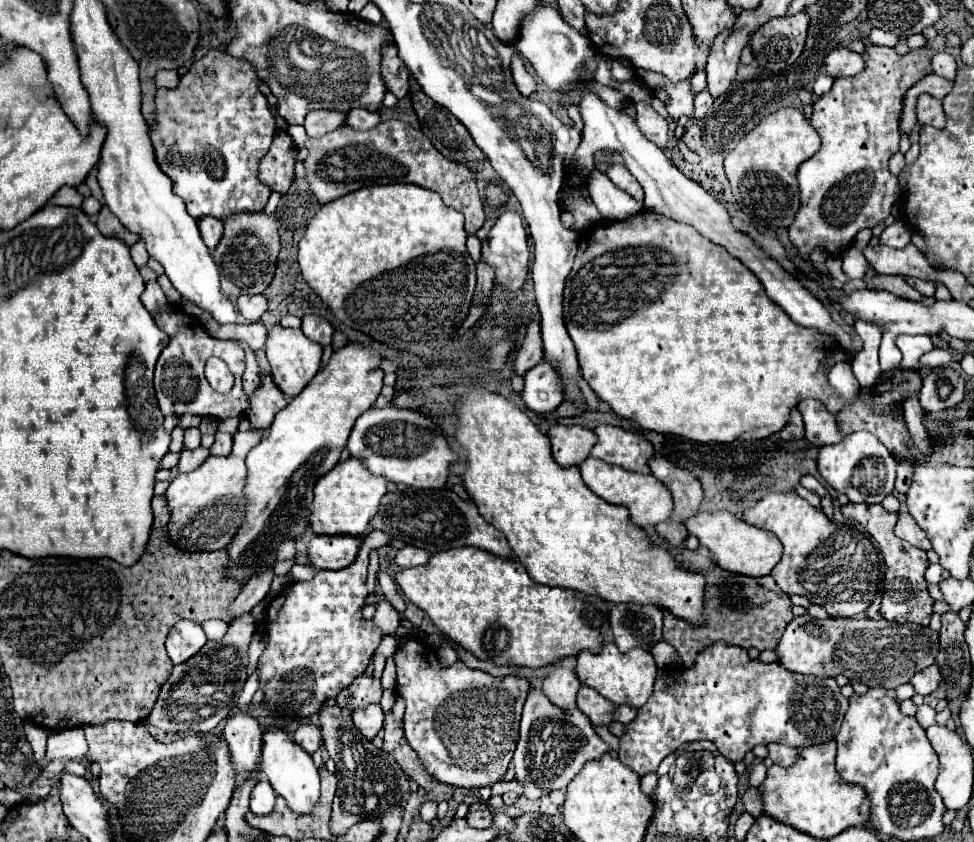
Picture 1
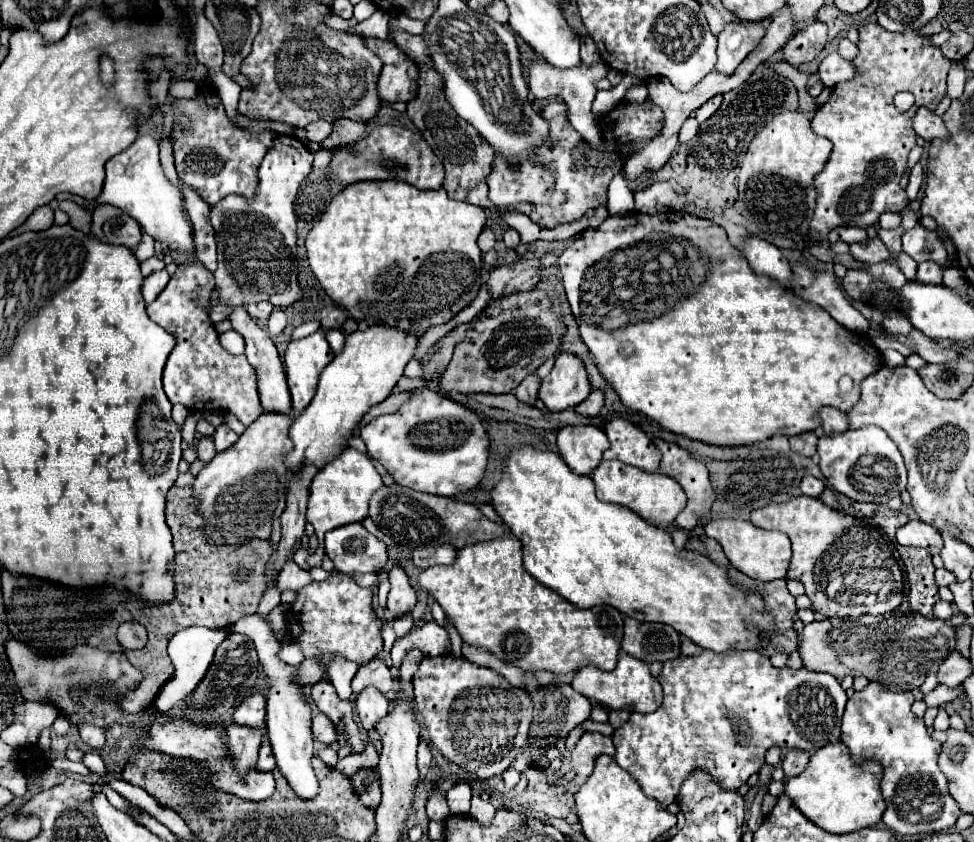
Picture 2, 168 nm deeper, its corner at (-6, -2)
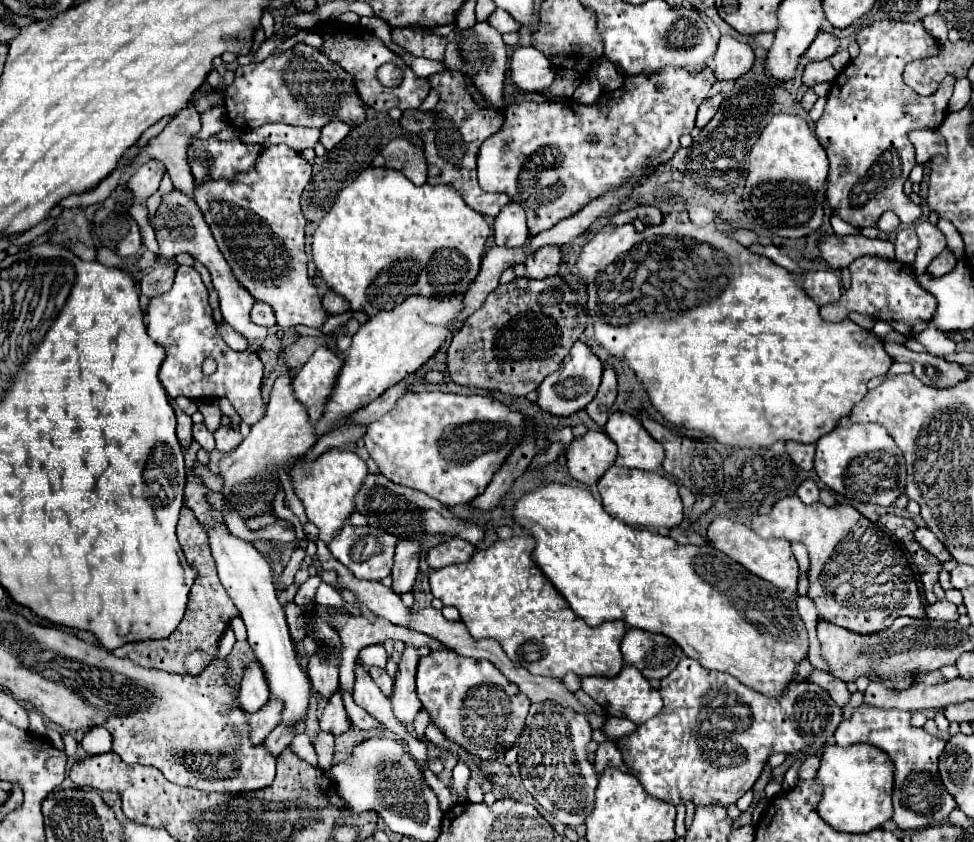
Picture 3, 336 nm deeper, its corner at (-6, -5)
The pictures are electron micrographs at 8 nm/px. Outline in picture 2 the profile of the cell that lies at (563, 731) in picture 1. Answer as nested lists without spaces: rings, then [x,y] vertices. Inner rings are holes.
[[[584,733],[582,739],[576,743],[572,757],[570,757],[570,767],[574,775],[584,781],[592,775],[594,763],[600,755],[614,755],[612,739],[604,737],[602,733]]]

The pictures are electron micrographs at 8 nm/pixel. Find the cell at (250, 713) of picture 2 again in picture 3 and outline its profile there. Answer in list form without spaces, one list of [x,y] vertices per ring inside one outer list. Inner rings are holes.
[[[252,662],[246,670],[244,670],[244,680],[238,692],[238,702],[240,708],[246,714],[254,714],[256,710],[260,710],[270,698],[270,690],[266,684],[266,678],[262,674],[262,668],[258,662]]]

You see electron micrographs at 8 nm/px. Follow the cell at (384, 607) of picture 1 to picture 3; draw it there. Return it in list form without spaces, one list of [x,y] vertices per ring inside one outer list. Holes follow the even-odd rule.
[[[400,540],[396,544],[396,556],[394,556],[394,568],[392,568],[392,590],[396,594],[412,592],[416,574],[418,574],[418,554],[420,544]]]

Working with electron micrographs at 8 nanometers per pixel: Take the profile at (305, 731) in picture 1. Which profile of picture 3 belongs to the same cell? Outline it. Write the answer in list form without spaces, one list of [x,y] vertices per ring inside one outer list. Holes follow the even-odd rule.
[[[334,694],[332,700],[328,702],[328,706],[322,710],[320,730],[322,732],[330,732],[332,736],[340,736],[348,728],[350,728],[350,724],[348,724],[348,718],[346,718],[342,696],[340,694]]]

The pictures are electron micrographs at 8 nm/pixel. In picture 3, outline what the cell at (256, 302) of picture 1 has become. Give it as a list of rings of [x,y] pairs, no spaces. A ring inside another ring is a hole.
[[[256,302],[256,304],[252,306],[250,318],[252,318],[252,322],[256,322],[256,324],[262,324],[262,326],[266,326],[266,328],[276,324],[276,316],[274,316],[272,308],[270,308],[268,304],[262,304],[262,302]]]

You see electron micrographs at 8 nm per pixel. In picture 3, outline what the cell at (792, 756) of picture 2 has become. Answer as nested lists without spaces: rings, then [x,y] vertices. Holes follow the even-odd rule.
[[[818,754],[806,756],[806,760],[804,760],[802,766],[798,768],[798,778],[800,778],[800,780],[812,780],[812,778],[816,778],[818,766],[820,766],[820,756],[818,756]]]

